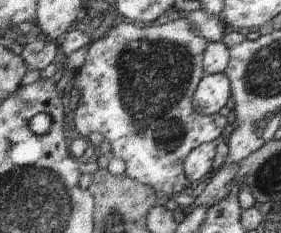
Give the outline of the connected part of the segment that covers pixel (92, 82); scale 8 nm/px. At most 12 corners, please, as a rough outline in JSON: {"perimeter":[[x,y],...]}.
{"perimeter":[[186,18],[112,25],[75,72],[74,127],[160,199],[227,121],[193,107]]}

